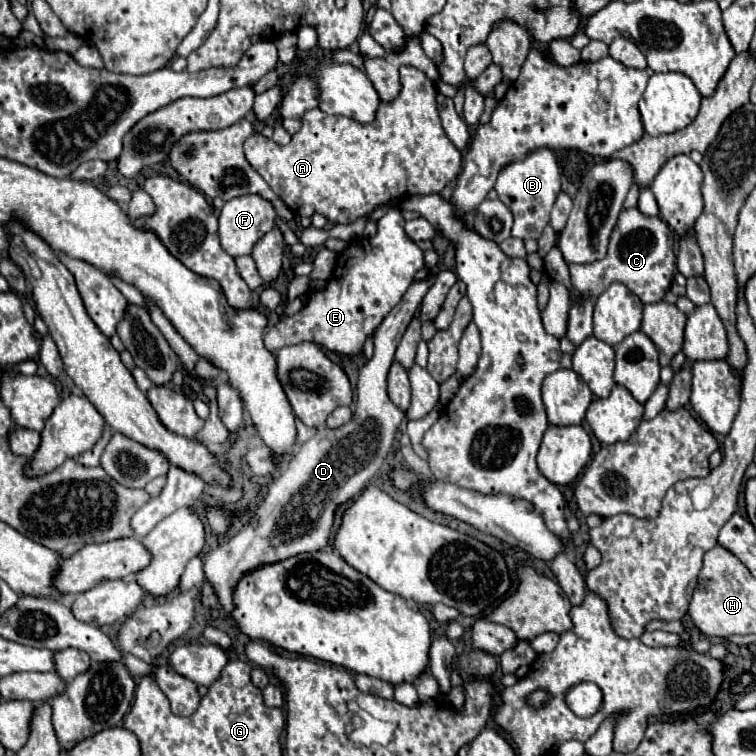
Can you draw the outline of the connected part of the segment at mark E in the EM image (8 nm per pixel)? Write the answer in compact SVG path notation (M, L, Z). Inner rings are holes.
M390 209L378 221L378 233L374 237L362 239L356 245L350 245L340 255L338 265L326 285L308 293L304 307L296 315L276 323L264 335L266 349L274 353L286 345L312 341L342 355L362 353L366 339L374 335L390 309L400 303L402 295L414 279L414 273L422 267L422 249L404 233L404 219L400 211Z

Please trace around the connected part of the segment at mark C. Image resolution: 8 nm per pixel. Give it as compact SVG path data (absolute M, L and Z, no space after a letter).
M636 207L622 209L616 229L610 235L608 255L592 265L568 265L572 277L572 299L576 295L590 295L596 299L612 283L624 283L636 293L642 303L656 303L672 285L676 255L672 249L672 231L660 217L644 217Z

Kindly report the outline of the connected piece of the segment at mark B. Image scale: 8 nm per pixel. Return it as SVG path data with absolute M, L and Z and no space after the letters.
M538 149L530 153L524 161L516 161L502 169L496 181L498 197L514 213L512 237L518 239L540 239L544 227L550 223L550 211L556 203L561 189L561 171L558 161L550 149Z

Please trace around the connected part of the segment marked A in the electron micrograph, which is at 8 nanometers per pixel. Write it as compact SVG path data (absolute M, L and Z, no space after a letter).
M400 67L400 83L402 83L400 95L398 95L396 101L392 101L392 103L380 103L380 113L376 115L376 121L374 121L372 125L360 125L360 123L356 123L356 121L350 121L348 117L328 115L328 113L324 113L324 111L320 111L320 109L310 109L308 113L304 113L304 117L301 119L302 129L300 129L296 135L292 135L292 141L290 141L290 145L286 145L286 147L274 143L272 139L264 137L262 133L254 133L252 137L248 137L246 143L244 143L244 153L246 153L248 163L262 175L262 179L264 179L264 181L270 185L270 189L290 207L290 211L294 211L294 213L300 215L300 217L314 215L314 213L322 213L322 215L326 215L332 223L350 223L350 221L354 221L356 217L368 215L376 205L380 205L380 203L384 203L384 201L388 201L388 199L392 199L392 197L400 197L400 201L402 201L402 199L406 199L406 197L410 197L410 195L416 195L416 193L440 193L440 191L446 187L446 183L450 183L452 179L458 177L458 173L460 173L460 169L462 169L462 153L456 149L456 145L452 145L452 141L448 139L448 135L446 135L444 129L442 129L442 123L440 123L440 117L438 117L438 109L436 109L436 87L434 87L434 83L432 83L422 71L418 71L416 67Z

